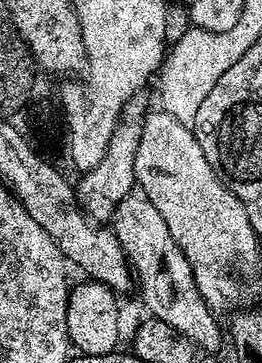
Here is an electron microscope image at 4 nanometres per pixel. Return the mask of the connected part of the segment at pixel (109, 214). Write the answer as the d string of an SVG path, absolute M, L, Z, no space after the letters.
M138 96L126 104L123 117L118 121L111 140L107 144L107 156L103 156L103 160L99 160L99 164L95 164L95 168L84 171L78 177L81 179L75 182L77 203L81 205L81 209L89 215L90 219L98 224L108 223L112 219L117 205L134 193L137 186L135 154L139 152L141 123L147 113L143 99L144 97Z

